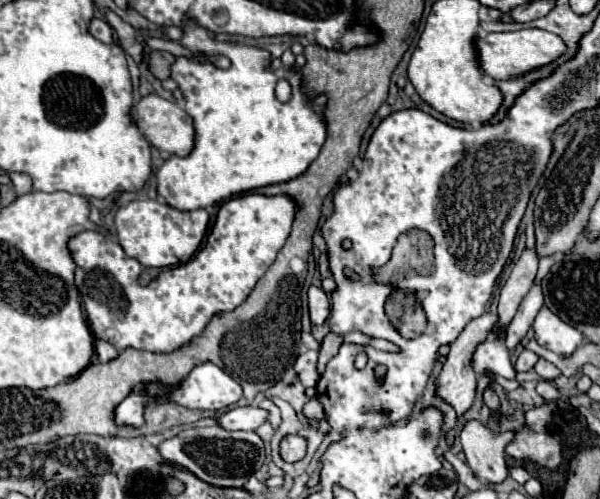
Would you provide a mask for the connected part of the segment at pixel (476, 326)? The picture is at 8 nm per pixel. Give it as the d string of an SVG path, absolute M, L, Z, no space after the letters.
M487 312L487 314L483 314L481 318L471 320L471 322L467 324L467 328L461 332L461 336L451 344L451 352L449 352L445 364L443 364L443 370L441 370L439 378L435 380L435 394L437 394L443 402L447 402L449 406L453 406L459 416L465 414L465 412L471 408L473 400L475 400L477 376L475 376L473 368L471 368L471 356L473 356L477 344L483 342L483 340L489 336L489 332L491 332L491 328L493 328L495 322L497 322L497 314L495 314L495 312Z

